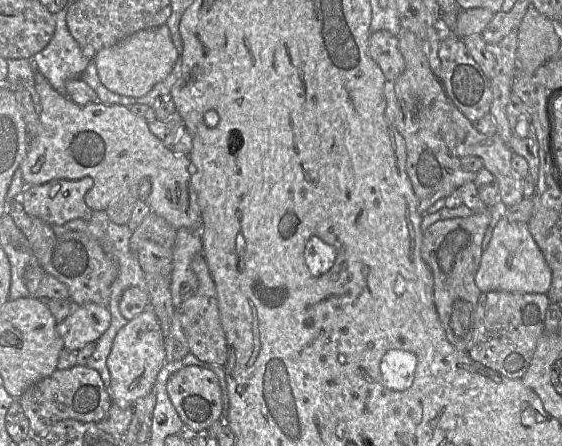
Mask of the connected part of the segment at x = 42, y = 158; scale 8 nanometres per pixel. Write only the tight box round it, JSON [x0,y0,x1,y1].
[19,70,201,230]

